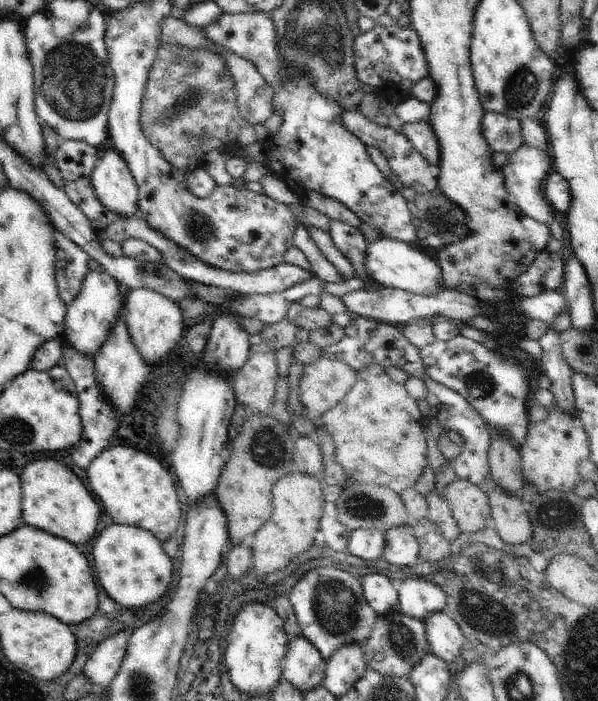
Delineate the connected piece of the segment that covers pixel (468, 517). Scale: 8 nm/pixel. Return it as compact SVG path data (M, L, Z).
M456 479L444 488L444 496L461 532L472 534L486 528L490 505L480 487L469 480Z

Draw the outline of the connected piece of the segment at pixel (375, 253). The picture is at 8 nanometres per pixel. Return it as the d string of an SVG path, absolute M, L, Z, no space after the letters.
M381 236L367 244L365 258L364 268L368 277L386 288L397 288L420 296L438 296L443 291L440 264L428 256L423 246Z

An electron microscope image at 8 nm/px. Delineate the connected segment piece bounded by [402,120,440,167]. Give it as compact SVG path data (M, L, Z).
M429 120L403 124L402 133L432 166L438 167L438 162L440 162L440 146L438 146L438 138L436 138Z

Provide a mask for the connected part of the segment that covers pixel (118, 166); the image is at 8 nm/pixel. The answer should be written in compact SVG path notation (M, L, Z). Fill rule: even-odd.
M106 144L91 174L91 183L96 198L106 208L122 218L136 214L138 187L124 158Z

